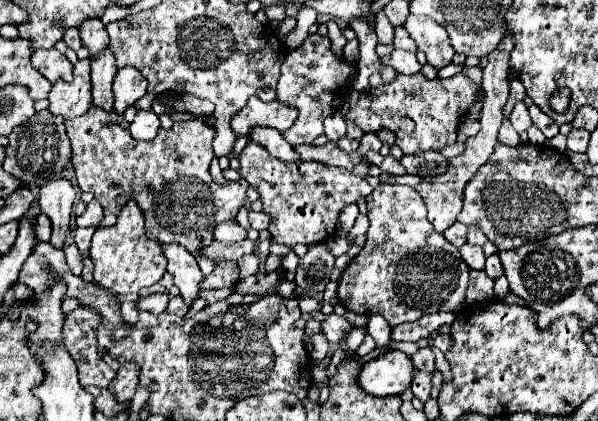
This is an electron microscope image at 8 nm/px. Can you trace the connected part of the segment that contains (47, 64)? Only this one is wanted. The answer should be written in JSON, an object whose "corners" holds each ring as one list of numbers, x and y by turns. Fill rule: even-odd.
{"corners":[[56,47,36,49,30,61,32,61,32,67,38,69,50,83,56,83,58,79,72,81,72,63]]}

